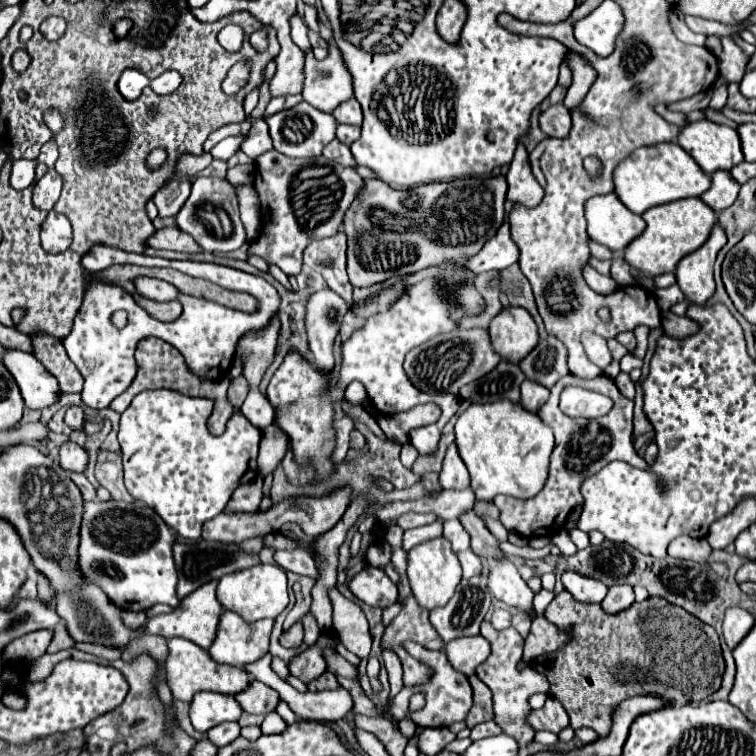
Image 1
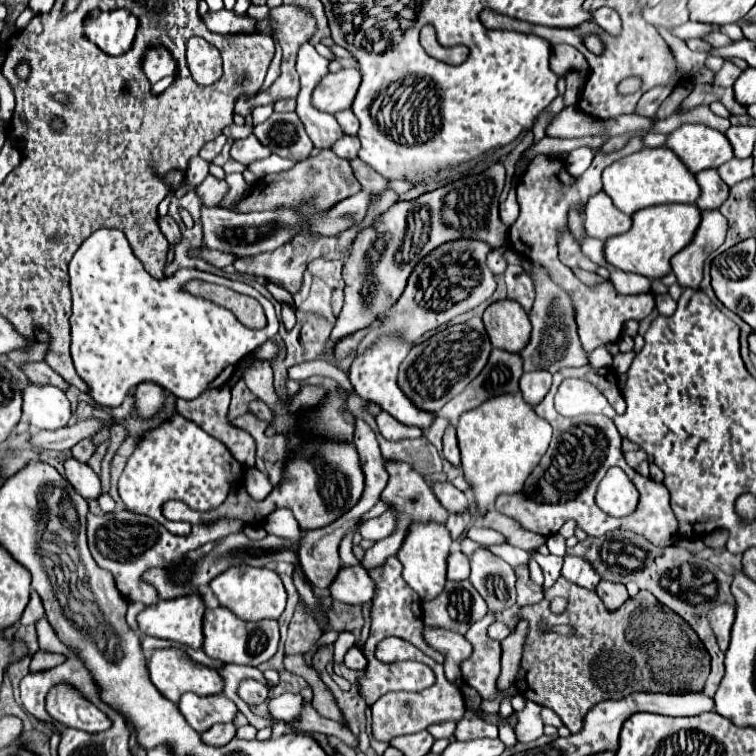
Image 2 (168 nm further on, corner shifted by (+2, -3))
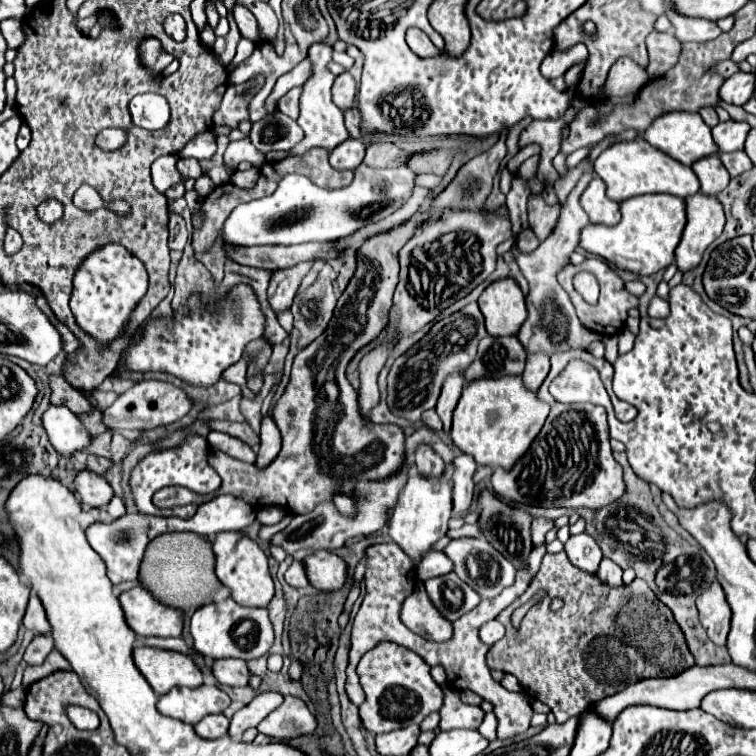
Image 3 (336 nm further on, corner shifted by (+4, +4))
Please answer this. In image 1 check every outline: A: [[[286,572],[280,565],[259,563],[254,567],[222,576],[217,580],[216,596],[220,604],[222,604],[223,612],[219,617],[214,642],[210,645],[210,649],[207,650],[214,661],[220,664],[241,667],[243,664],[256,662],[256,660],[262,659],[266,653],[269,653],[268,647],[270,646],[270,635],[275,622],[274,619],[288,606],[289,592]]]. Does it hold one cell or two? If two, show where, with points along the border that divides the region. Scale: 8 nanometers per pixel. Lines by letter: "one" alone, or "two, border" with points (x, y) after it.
A: two, border (223, 609), (230, 609), (251, 622), (262, 618), (273, 619)

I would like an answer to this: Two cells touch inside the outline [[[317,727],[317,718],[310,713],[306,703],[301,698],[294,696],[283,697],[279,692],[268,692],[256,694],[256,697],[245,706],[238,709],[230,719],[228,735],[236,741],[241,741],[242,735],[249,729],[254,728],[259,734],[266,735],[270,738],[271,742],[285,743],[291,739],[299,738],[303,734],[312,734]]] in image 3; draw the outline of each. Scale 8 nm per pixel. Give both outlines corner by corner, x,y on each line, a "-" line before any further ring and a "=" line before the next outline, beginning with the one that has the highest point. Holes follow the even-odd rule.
279,692
256,694
256,697
245,706
238,709
230,719
228,735
236,741
241,741
242,735
249,728
256,728
262,719
283,702
=
294,696
283,697
283,702
262,719
255,730
266,735
271,742
285,743
303,734
312,734
317,718
310,713
306,703

